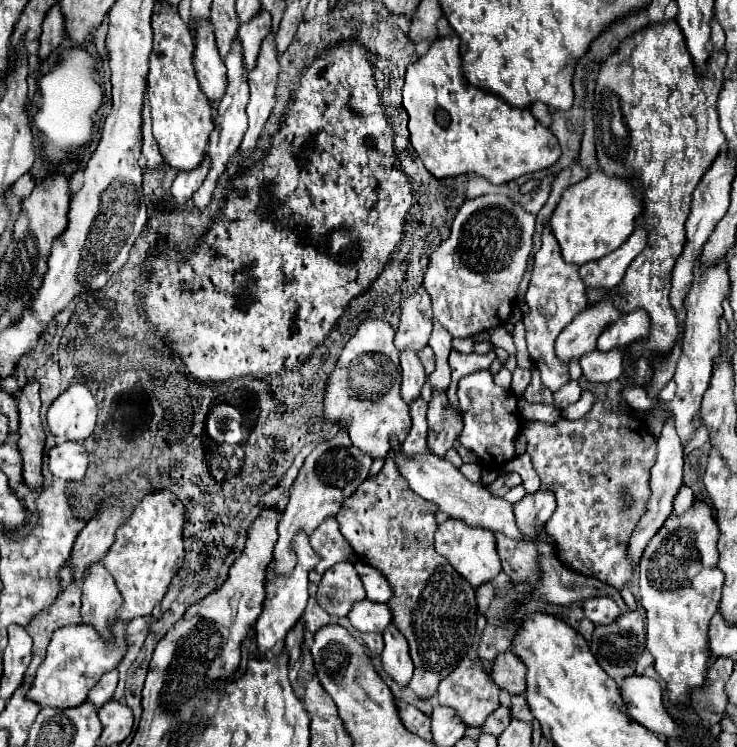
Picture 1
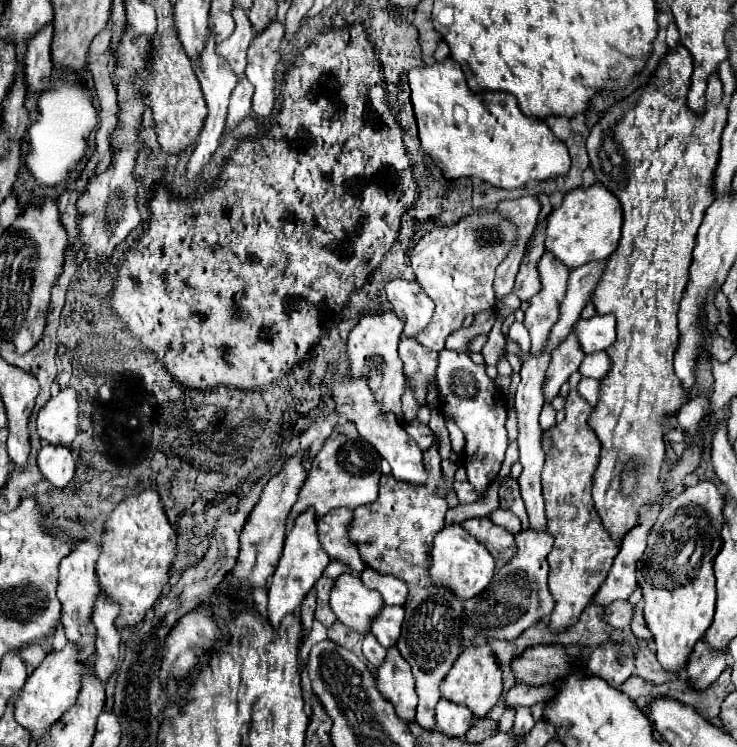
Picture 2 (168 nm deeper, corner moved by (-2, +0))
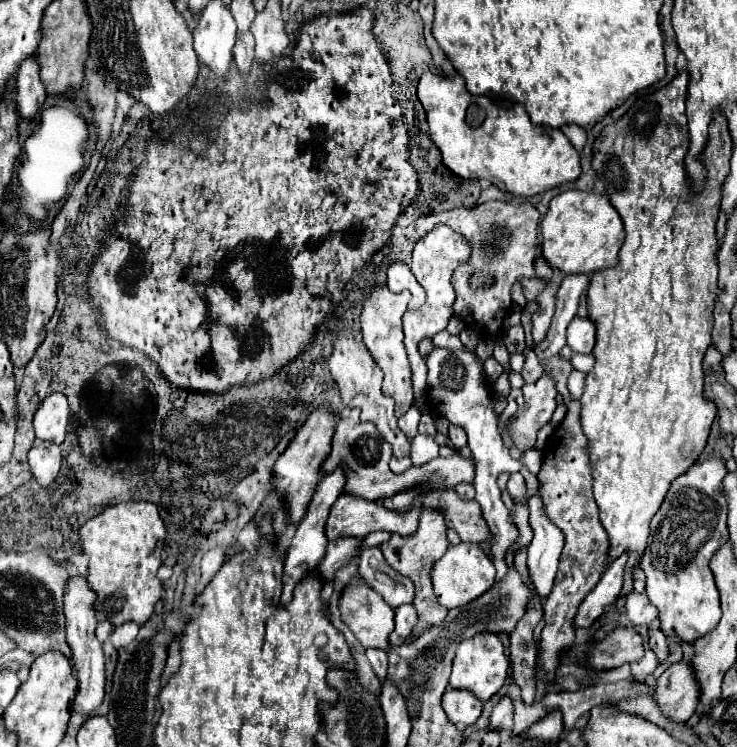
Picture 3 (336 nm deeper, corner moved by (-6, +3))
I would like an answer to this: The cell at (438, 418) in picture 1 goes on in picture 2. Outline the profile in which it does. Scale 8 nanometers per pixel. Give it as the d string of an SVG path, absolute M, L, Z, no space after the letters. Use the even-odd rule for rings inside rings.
M438 444L424 454L424 466L430 472L428 480L420 486L398 482L392 476L380 478L380 494L372 504L364 504L354 510L354 520L350 526L350 538L358 544L360 558L368 568L380 570L384 574L394 574L408 586L408 600L404 604L406 618L404 630L398 640L398 650L402 658L412 666L418 694L416 724L424 730L434 730L434 706L440 700L440 682L452 668L460 652L460 618L462 602L452 594L440 594L432 580L428 578L428 558L432 550L432 540L444 528L446 500L438 492L442 486Z

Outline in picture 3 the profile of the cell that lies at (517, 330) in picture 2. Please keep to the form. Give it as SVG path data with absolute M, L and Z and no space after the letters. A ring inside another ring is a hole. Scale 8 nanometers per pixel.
M526 347L526 349L524 349L524 359L526 359L526 361L524 361L522 377L524 377L526 383L534 383L534 381L544 373L544 369L538 365L538 357L536 357L534 349Z

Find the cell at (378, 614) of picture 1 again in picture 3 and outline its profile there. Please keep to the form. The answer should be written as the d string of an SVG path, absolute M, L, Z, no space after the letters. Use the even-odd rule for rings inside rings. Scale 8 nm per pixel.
M400 605L396 609L396 619L394 619L396 627L390 633L390 645L392 647L398 647L408 639L412 627L416 625L416 619L418 619L418 615L416 615L416 609L412 605Z

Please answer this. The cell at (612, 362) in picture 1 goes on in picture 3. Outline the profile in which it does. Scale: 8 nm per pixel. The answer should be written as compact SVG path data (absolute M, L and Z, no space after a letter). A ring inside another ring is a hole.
M576 353L574 357L572 357L572 365L578 369L578 371L584 371L584 373L588 373L588 371L592 371L592 365L594 365L594 355L582 355L582 353Z

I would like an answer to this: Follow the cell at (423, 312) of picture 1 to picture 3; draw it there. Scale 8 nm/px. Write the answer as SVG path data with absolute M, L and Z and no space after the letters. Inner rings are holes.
M392 263L388 267L388 289L392 293L402 293L402 291L410 291L412 299L408 303L410 311L416 311L424 305L424 289L420 287L420 283L416 283L416 277L412 275L410 267L404 263Z

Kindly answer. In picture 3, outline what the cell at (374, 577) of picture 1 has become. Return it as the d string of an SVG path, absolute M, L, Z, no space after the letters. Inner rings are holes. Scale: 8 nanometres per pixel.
M378 547L364 549L358 561L360 579L378 591L390 607L398 607L404 603L412 603L414 599L414 583L388 567L382 551Z

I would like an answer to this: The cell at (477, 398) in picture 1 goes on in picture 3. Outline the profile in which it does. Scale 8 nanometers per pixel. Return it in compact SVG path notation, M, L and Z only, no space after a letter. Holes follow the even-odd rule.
M434 347L432 353L426 359L428 365L428 397L432 407L444 415L450 423L462 427L468 433L468 447L474 457L476 465L476 477L474 477L474 487L476 487L476 501L482 507L482 515L494 535L492 539L492 553L494 553L494 565L496 565L496 581L500 581L506 575L508 565L504 563L506 549L514 543L518 537L518 531L510 519L508 509L502 503L500 489L496 485L496 479L500 473L516 473L520 469L520 463L512 459L510 449L504 445L500 437L500 417L494 413L494 403L492 403L492 391L490 385L484 377L484 367L476 359L472 351L460 349L460 351L450 351L450 349L438 349Z

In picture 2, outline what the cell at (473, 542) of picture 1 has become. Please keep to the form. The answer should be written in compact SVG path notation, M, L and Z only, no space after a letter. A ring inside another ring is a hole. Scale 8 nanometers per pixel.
M450 524L444 530L440 530L440 534L436 534L436 538L434 538L432 562L430 562L428 572L436 586L450 590L460 600L468 600L468 598L474 598L476 594L480 594L488 586L488 582L492 582L494 558L462 526Z

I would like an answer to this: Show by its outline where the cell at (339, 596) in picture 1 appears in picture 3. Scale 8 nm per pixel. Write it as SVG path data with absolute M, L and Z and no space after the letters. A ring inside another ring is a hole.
M350 581L340 595L338 607L342 621L364 647L390 649L388 635L394 627L394 609L384 603L382 595L358 581Z

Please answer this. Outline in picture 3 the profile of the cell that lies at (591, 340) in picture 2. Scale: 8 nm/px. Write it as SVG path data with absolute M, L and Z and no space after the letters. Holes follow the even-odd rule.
M576 317L568 329L568 345L576 353L590 353L596 345L596 325L592 319Z

